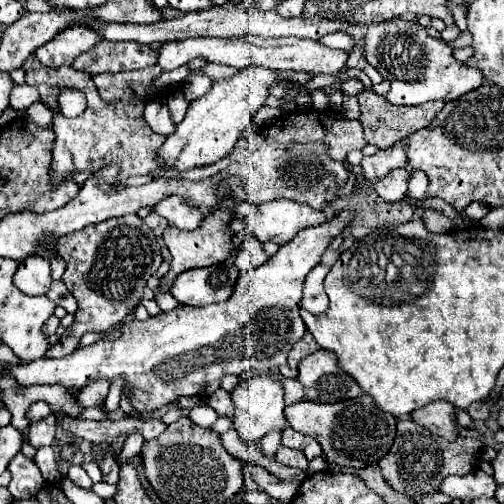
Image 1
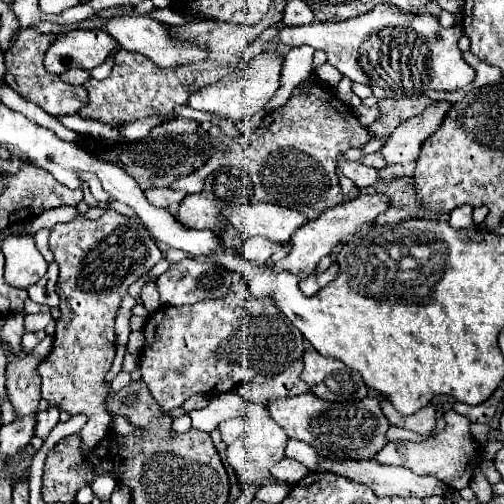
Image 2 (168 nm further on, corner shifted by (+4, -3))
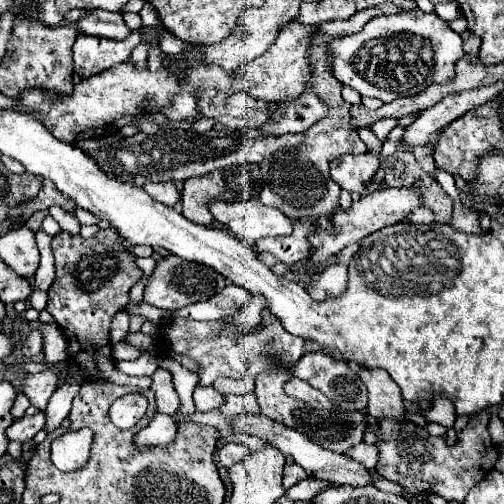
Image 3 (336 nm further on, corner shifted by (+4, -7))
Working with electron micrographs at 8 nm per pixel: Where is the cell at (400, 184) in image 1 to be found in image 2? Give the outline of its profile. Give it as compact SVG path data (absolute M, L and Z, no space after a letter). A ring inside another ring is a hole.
M342 162L340 172L344 176L348 176L358 188L372 186L372 184L376 184L380 180L380 174L378 174L376 168L370 168L370 166L358 164L358 162Z

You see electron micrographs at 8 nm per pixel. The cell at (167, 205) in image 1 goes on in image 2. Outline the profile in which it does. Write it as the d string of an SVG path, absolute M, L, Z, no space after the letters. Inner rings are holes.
M150 188L144 194L150 204L156 204L158 208L168 208L168 210L174 210L186 196L184 190L170 190L170 188Z

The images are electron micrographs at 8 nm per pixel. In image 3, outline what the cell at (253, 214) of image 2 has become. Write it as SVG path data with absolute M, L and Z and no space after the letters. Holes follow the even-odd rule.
M259 198L235 202L210 202L212 216L236 238L254 244L264 236L288 236L292 224L278 208L264 206Z

